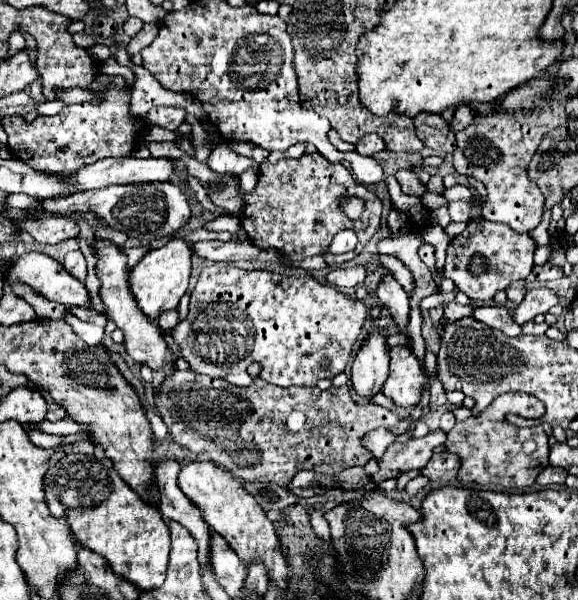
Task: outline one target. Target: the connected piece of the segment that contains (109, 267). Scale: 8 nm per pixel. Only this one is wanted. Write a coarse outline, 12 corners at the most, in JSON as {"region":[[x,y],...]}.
{"region":[[94,242],[100,296],[122,328],[128,354],[176,370],[156,322],[148,322],[132,292],[122,250]]}

